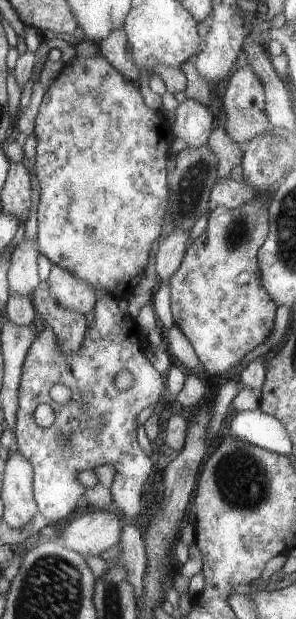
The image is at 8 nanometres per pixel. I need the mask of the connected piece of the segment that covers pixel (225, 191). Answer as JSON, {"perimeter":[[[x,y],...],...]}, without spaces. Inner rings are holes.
{"perimeter":[[[230,177],[216,178],[211,186],[209,208],[210,210],[215,206],[236,208],[251,202],[253,198],[255,198],[255,189],[244,186],[242,181],[235,181]]]}

